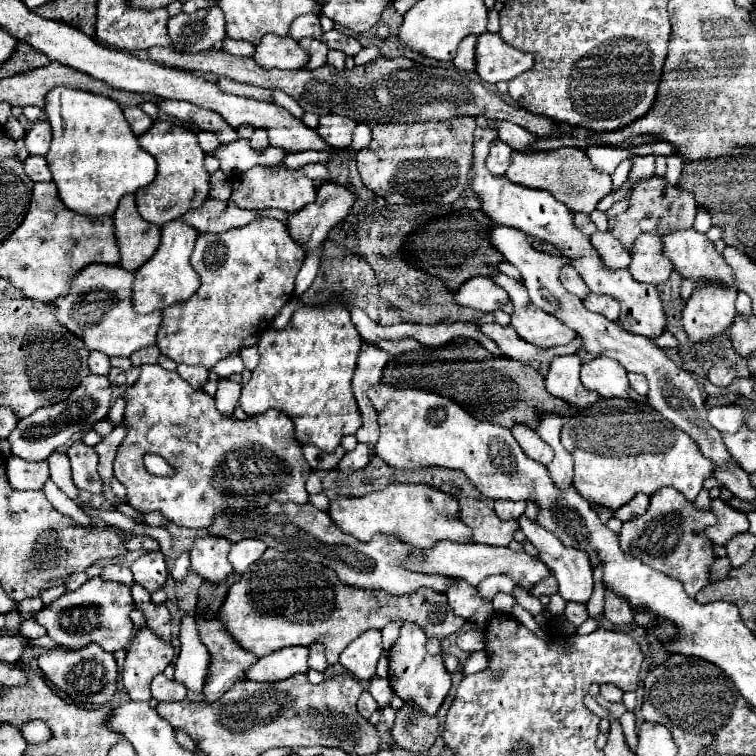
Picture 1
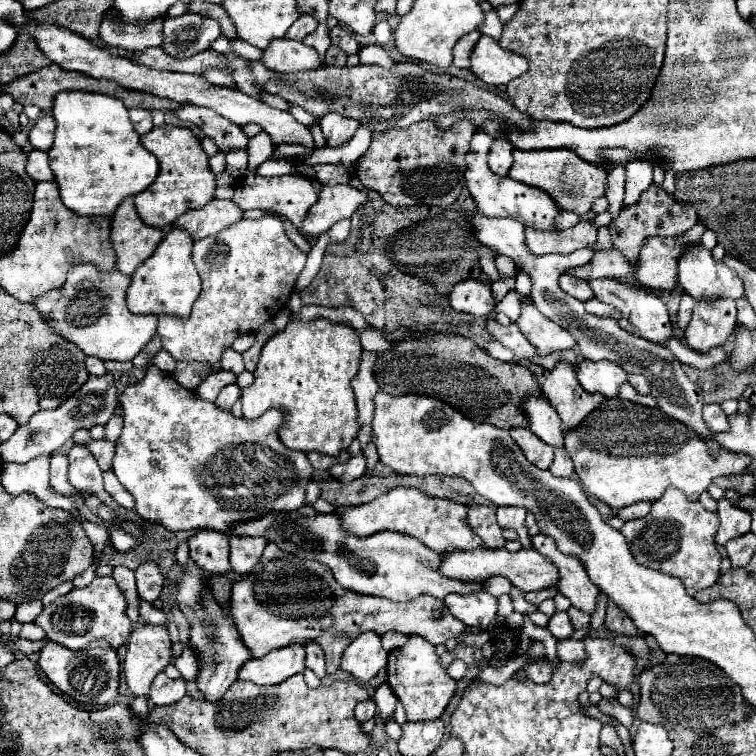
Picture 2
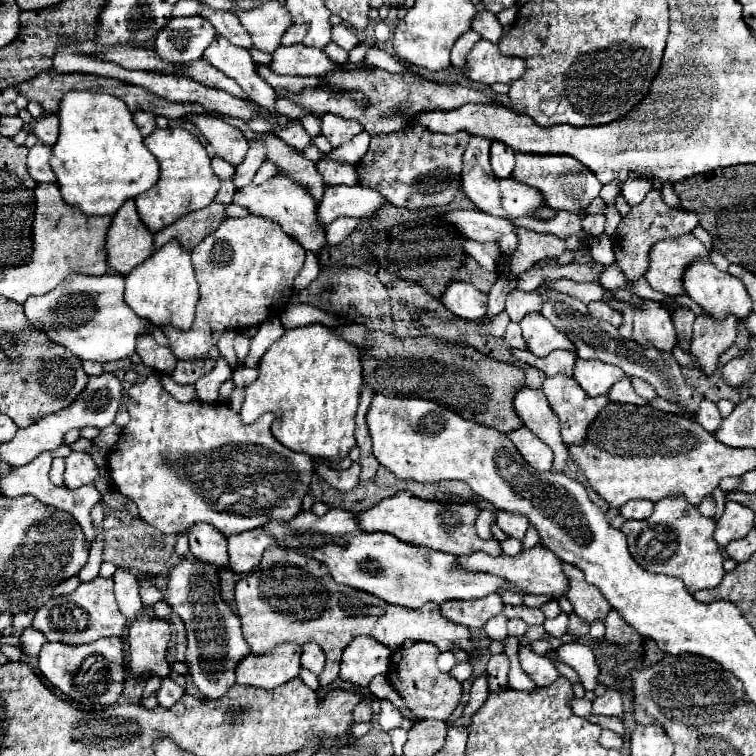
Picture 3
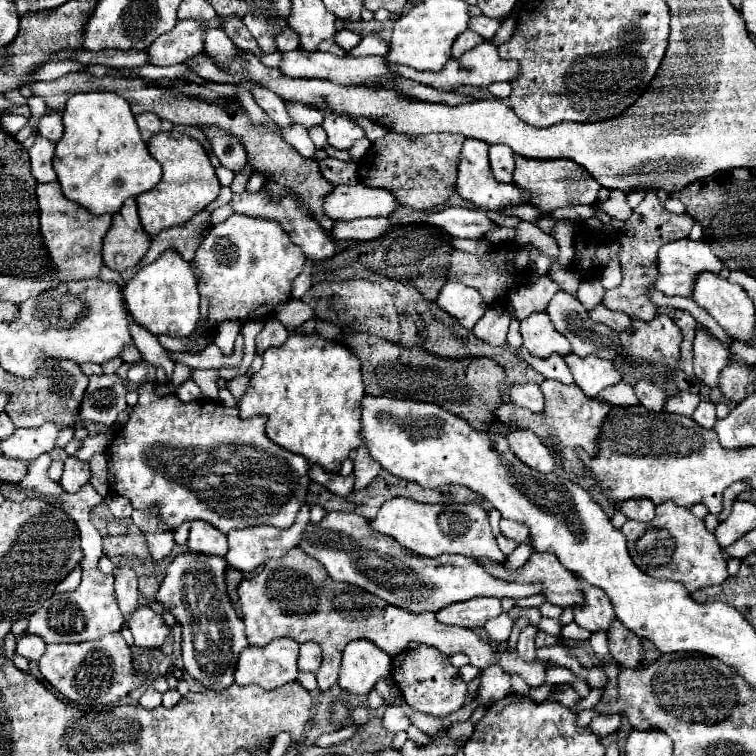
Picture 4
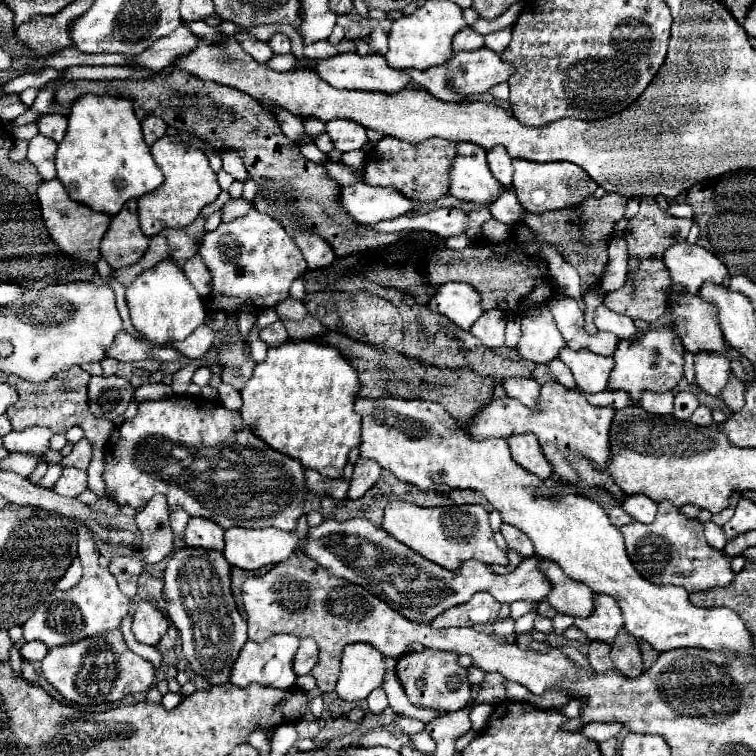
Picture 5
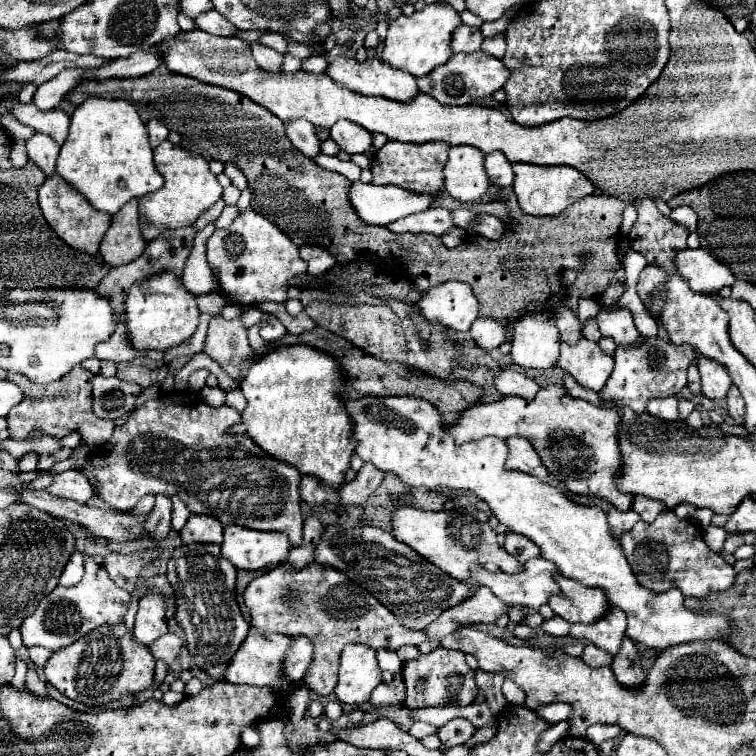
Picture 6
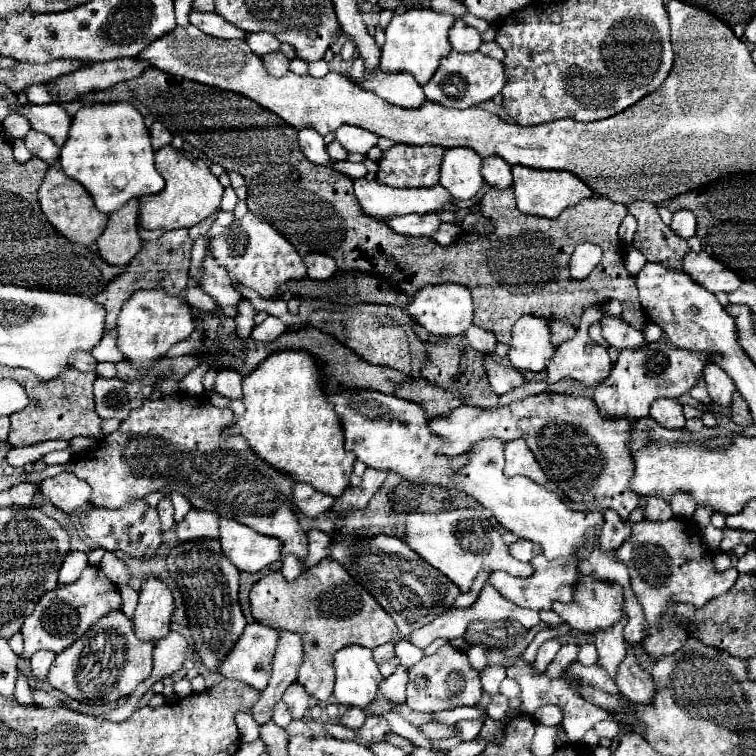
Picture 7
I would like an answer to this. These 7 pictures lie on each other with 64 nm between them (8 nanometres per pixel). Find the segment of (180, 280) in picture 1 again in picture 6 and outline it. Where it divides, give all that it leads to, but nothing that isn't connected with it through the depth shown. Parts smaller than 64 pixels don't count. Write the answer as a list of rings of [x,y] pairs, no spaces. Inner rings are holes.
[[[156,274],[148,280],[136,282],[126,298],[126,340],[136,350],[168,350],[170,346],[186,342],[198,326],[196,296],[182,288],[182,282],[170,274]]]

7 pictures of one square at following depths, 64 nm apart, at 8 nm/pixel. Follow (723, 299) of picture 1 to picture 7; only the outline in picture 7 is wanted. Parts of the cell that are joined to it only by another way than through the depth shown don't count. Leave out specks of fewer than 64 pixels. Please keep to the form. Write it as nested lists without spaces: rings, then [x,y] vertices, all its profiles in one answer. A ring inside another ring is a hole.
[[[708,364],[704,368],[704,380],[714,404],[720,404],[726,408],[732,406],[732,394],[736,392],[736,386],[734,386],[734,380],[720,366]]]

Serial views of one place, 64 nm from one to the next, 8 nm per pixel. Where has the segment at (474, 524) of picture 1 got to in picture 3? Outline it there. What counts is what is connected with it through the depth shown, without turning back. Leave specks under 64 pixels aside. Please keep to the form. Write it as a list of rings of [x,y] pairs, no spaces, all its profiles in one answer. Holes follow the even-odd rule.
[[[482,510],[480,512],[480,516],[476,520],[476,530],[478,530],[478,536],[480,538],[492,538],[492,532],[490,532],[492,518],[494,518],[494,512],[492,510]]]

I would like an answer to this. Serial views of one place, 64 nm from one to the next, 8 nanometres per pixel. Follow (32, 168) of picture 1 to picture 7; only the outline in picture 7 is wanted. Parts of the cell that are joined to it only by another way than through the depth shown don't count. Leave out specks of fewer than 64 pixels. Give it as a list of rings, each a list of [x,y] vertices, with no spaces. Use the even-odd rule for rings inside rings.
[[[30,130],[30,132],[24,136],[24,142],[26,142],[28,150],[30,150],[34,156],[42,158],[46,164],[54,162],[54,160],[58,158],[58,154],[60,154],[60,148],[54,144],[54,140],[52,140],[50,136],[42,134],[42,132],[36,132],[36,130]]]

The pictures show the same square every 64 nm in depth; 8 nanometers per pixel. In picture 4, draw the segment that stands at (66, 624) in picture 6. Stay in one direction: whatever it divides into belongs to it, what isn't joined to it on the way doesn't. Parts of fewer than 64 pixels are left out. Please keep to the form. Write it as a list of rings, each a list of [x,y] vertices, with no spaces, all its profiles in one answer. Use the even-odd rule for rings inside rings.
[[[48,454],[38,456],[34,462],[30,462],[30,470],[26,478],[20,482],[22,488],[26,490],[42,490],[42,496],[54,496],[56,502],[62,502],[62,510],[76,522],[80,530],[80,548],[82,548],[82,582],[76,590],[72,592],[54,592],[28,620],[26,634],[38,634],[46,644],[56,644],[56,642],[86,642],[86,640],[96,640],[106,634],[118,632],[124,624],[124,614],[118,608],[116,594],[114,594],[114,576],[112,574],[102,574],[98,570],[98,560],[102,556],[102,538],[98,530],[90,522],[90,510],[102,502],[102,496],[86,484],[82,492],[76,494],[66,494],[64,490],[58,488],[56,482],[48,478],[48,466],[52,458]]]

